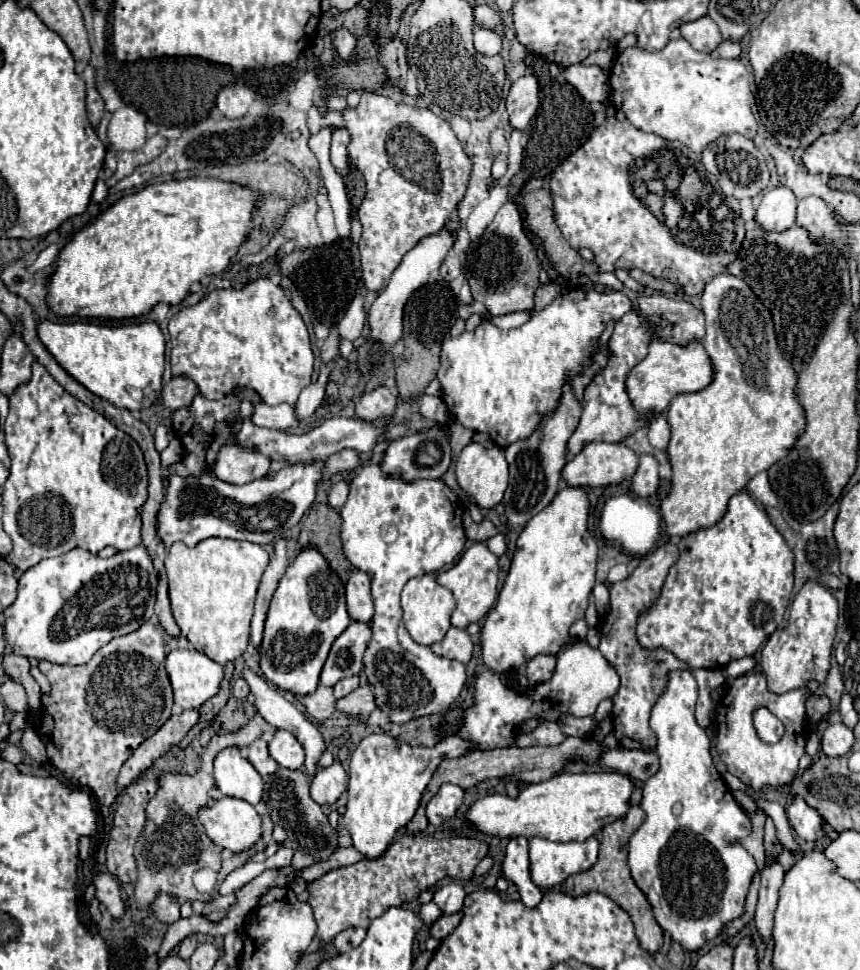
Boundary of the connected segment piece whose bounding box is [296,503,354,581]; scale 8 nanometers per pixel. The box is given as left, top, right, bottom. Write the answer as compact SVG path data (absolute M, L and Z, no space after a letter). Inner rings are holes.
M326 503L314 505L306 521L302 523L302 531L298 537L298 547L296 555L300 555L306 547L316 547L324 559L330 563L330 569L346 581L354 567L342 553L342 543L340 543L340 513L330 509Z

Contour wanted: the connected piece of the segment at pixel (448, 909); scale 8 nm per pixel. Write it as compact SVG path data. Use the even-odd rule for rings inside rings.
M450 881L434 891L432 901L442 909L444 915L448 915L448 913L462 911L464 897L466 897L466 893L464 893L464 887L460 885L460 881Z

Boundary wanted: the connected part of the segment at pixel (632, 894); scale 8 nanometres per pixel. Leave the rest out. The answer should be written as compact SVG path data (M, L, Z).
M630 803L630 809L628 809L626 817L616 819L614 823L608 823L602 829L600 855L598 855L598 861L592 865L592 869L582 871L582 873L576 873L576 875L570 875L564 881L564 891L568 895L572 895L572 897L582 895L582 893L590 893L590 891L598 891L598 893L608 895L612 901L616 901L630 915L630 919L632 919L632 923L636 927L636 937L638 937L642 949L646 949L648 953L656 953L660 949L660 945L662 945L662 927L654 919L652 907L650 907L646 895L634 883L634 879L630 875L630 869L628 869L628 863L626 863L626 857L628 857L628 839L642 825L642 821L644 821L642 807Z

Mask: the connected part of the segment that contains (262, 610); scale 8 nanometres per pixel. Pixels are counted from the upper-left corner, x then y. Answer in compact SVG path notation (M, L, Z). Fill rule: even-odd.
M280 537L274 543L274 555L270 557L270 563L262 575L260 587L258 587L258 597L256 597L256 609L254 609L254 619L252 619L252 641L256 643L256 647L260 647L262 641L262 629L264 629L264 619L266 619L266 611L270 605L270 599L282 579L282 575L286 573L288 567L288 539Z

